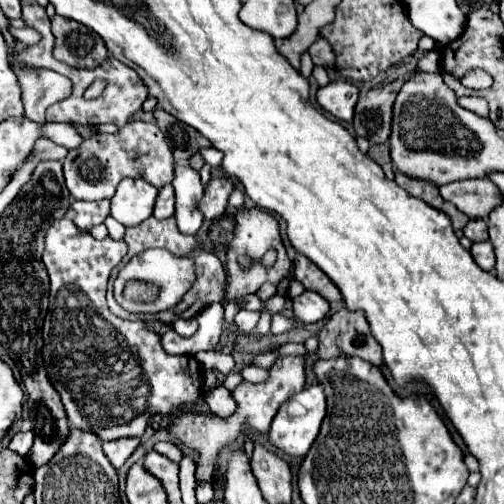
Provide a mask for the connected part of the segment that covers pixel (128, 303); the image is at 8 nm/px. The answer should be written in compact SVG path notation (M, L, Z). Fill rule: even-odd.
M147 249L141 255L135 255L119 273L119 277L115 279L115 299L119 301L119 305L123 305L127 311L137 311L137 313L159 313L159 311L167 311L171 307L175 307L181 297L187 293L187 289L191 287L193 279L195 279L195 269L193 269L193 261L189 257L175 257L165 249ZM129 281L141 281L147 285L155 285L157 297L153 303L133 303L131 299L123 297L123 289Z

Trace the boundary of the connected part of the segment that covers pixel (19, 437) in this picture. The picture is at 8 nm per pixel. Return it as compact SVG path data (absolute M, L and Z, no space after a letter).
M19 431L19 433L17 433L13 439L11 439L11 443L9 443L9 449L11 449L11 451L15 451L17 455L25 457L25 455L29 453L31 445L33 445L33 433L31 433L31 431L27 431L27 433Z

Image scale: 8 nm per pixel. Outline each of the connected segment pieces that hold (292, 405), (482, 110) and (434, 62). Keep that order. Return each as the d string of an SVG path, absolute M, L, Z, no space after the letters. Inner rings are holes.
M315 383L311 387L305 387L303 391L289 397L287 403L281 405L281 409L277 411L277 415L271 423L271 429L269 429L271 443L289 455L305 457L311 443L319 435L319 427L321 427L325 413L327 413L327 399L325 399L325 391L321 391L321 385Z
M459 97L459 105L463 109L469 109L469 111L477 113L479 117L487 117L487 103L481 97Z
M429 51L417 65L419 71L431 71L431 73L437 73L441 71L441 55L437 51Z

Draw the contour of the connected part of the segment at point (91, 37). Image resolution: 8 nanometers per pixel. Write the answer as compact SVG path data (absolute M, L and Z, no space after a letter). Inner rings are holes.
M55 15L51 27L55 35L55 57L59 61L71 67L93 69L109 57L105 41L85 25Z

